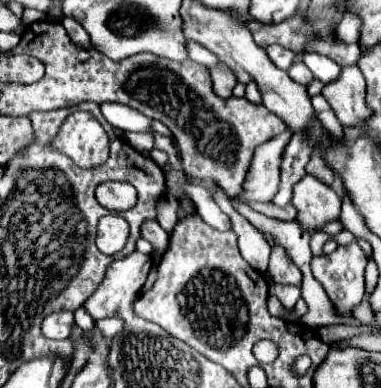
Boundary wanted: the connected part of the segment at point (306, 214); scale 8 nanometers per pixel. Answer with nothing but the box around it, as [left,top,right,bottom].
[291,175,341,233]

